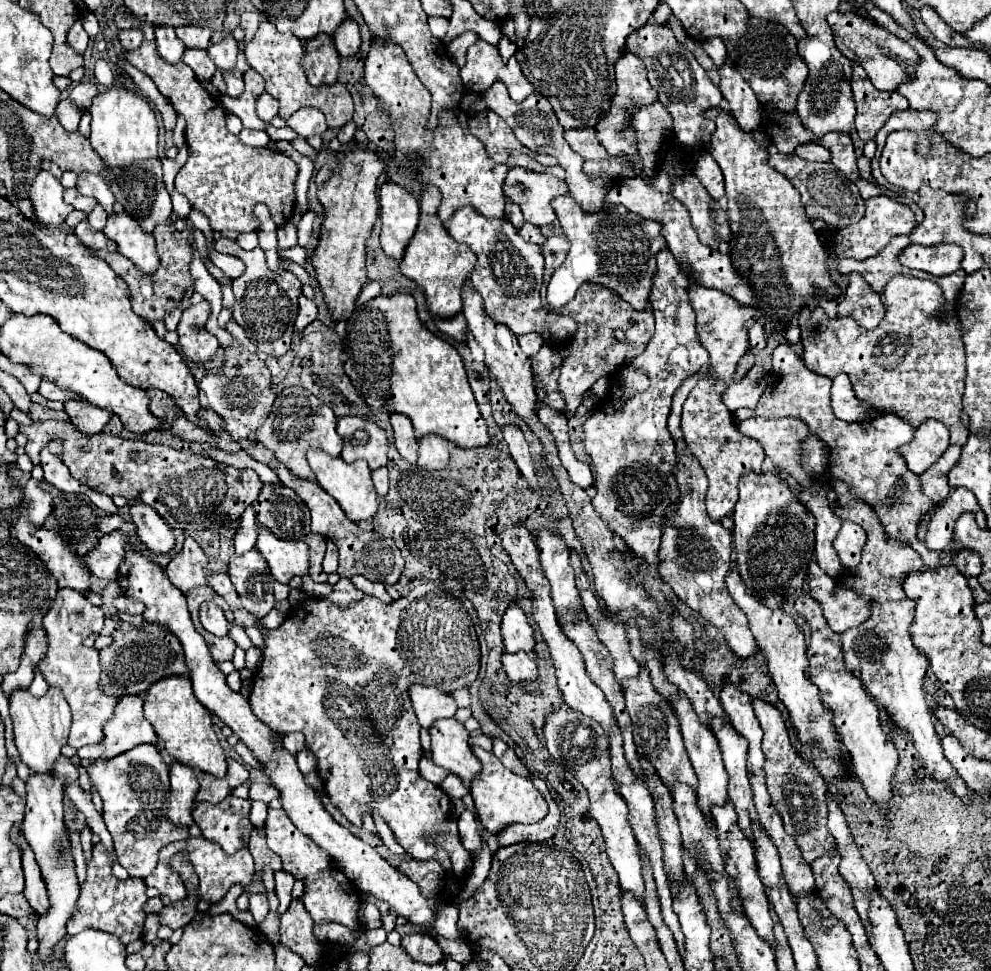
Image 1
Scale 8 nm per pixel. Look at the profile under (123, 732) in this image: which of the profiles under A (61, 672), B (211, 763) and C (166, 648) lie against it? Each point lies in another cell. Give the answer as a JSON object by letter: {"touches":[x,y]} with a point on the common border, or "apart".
{"A":{"touches":[102,729]},"B":{"touches":[149,721]},"C":{"touches":[129,695]}}

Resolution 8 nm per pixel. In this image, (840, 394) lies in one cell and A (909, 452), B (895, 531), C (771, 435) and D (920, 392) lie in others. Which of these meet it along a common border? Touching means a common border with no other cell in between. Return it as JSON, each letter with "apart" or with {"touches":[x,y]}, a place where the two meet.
{"A":"apart","B":{"touches":[845,420]},"C":"apart","D":{"touches":[856,396]}}

